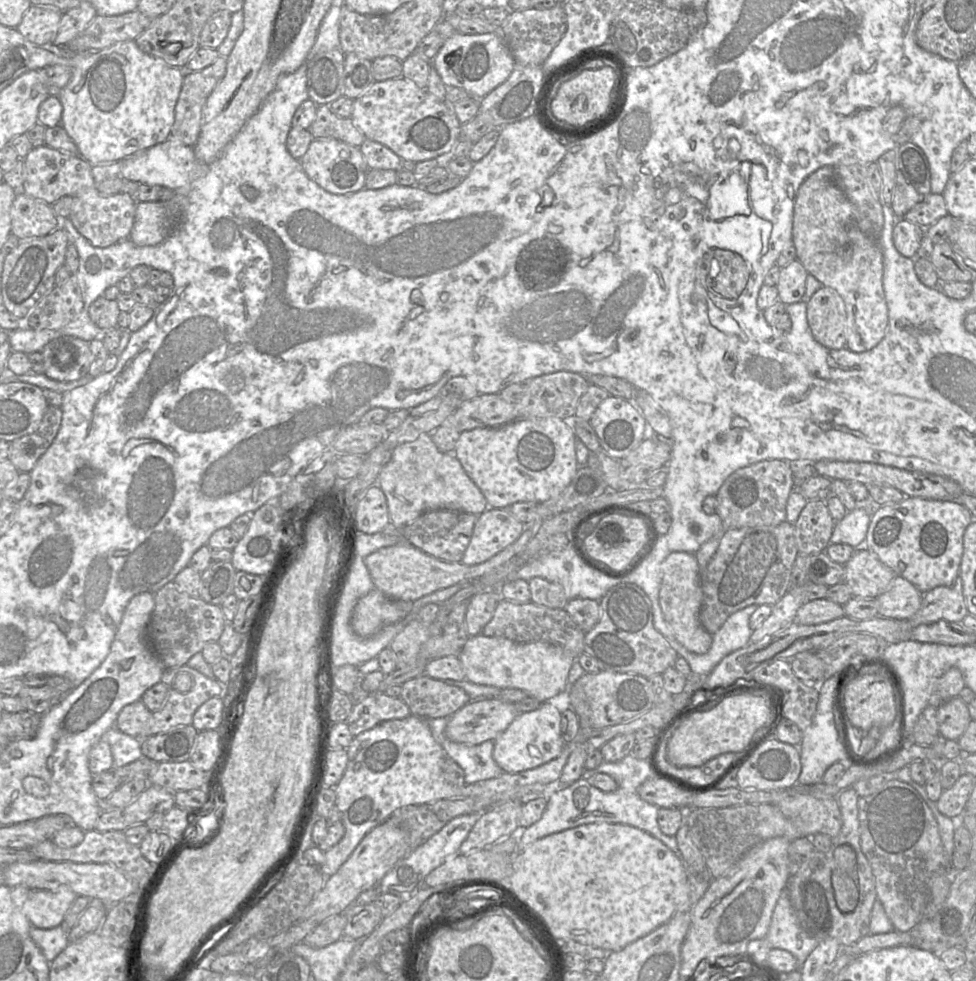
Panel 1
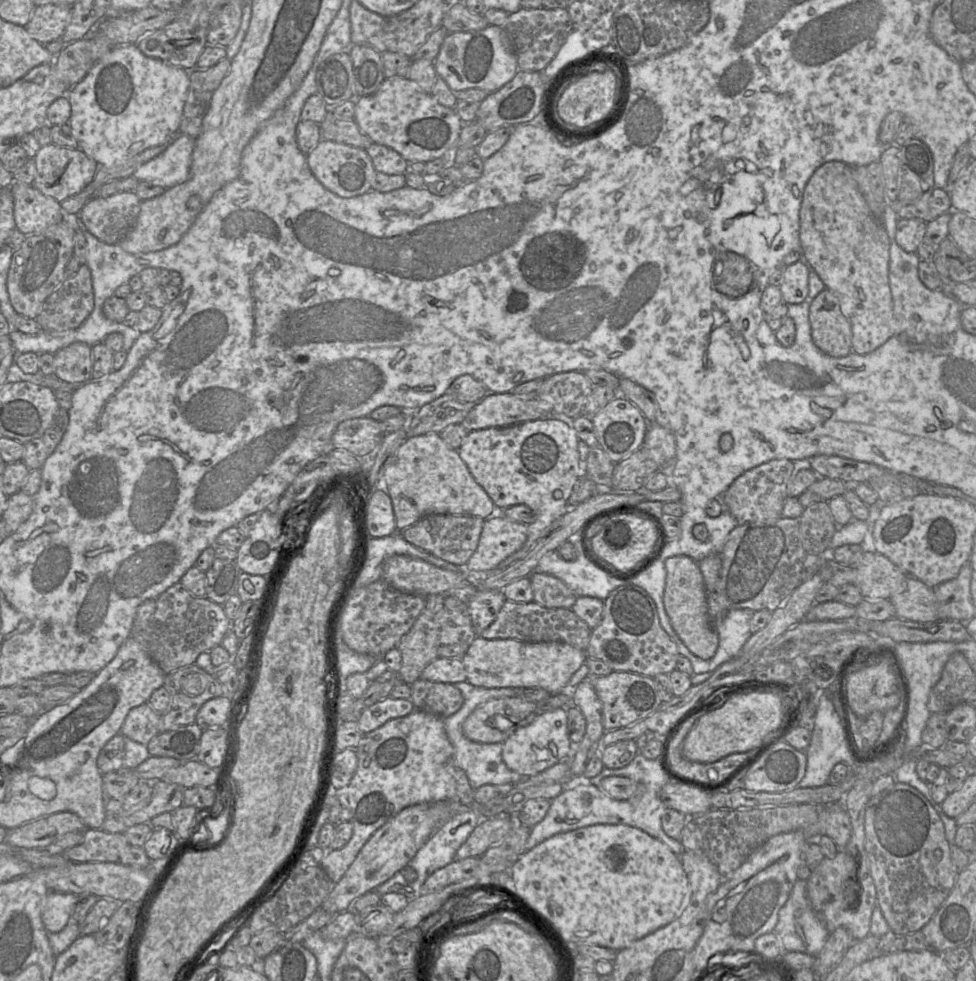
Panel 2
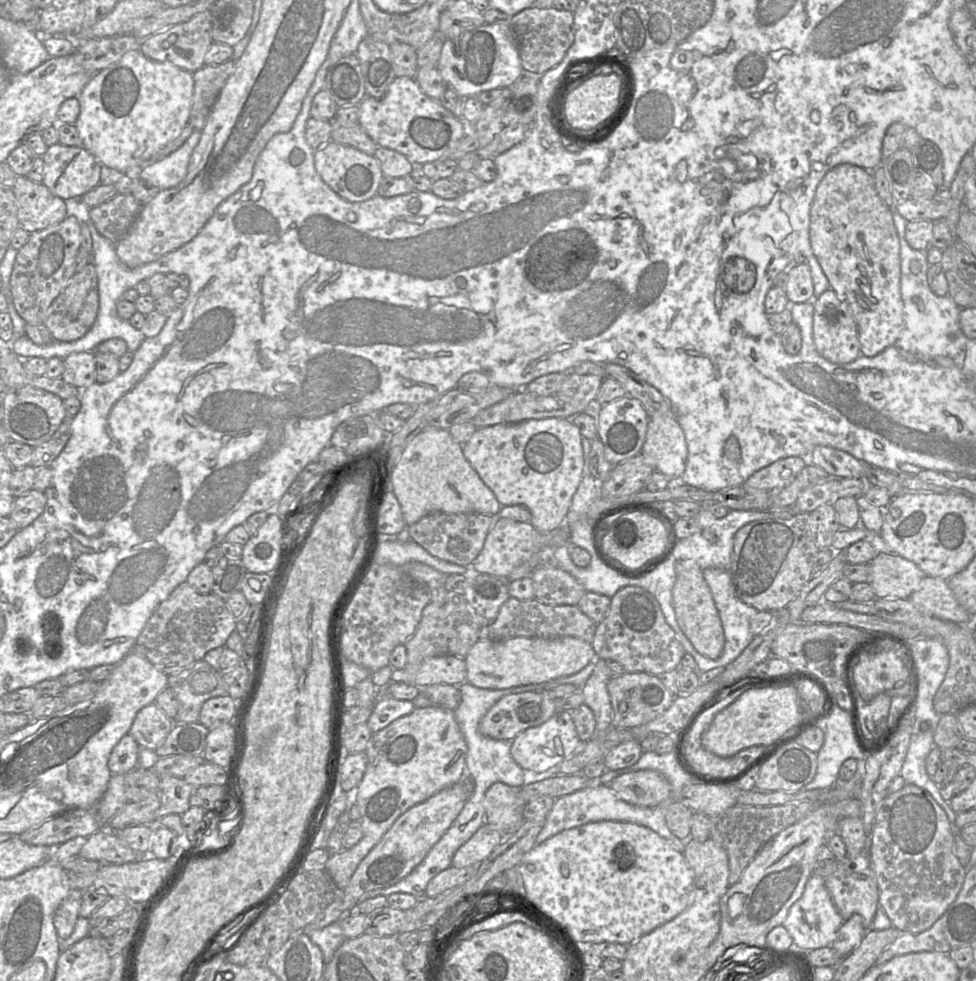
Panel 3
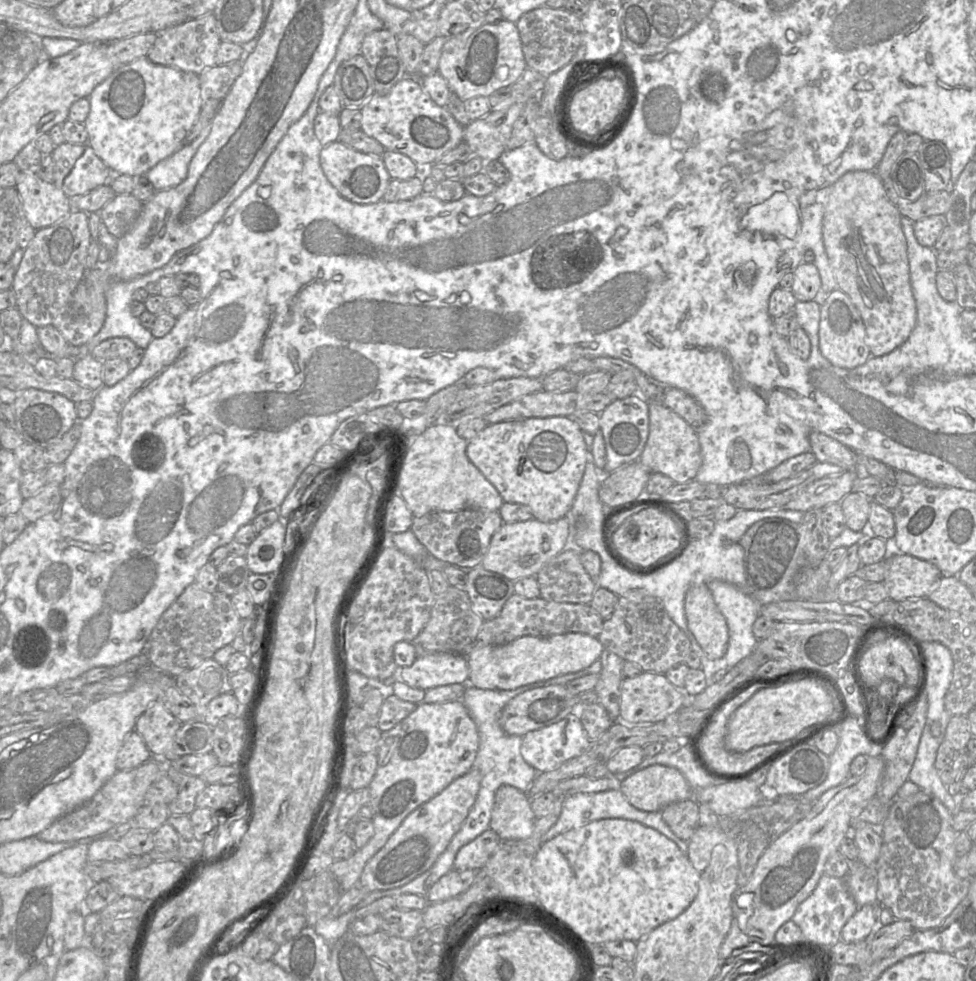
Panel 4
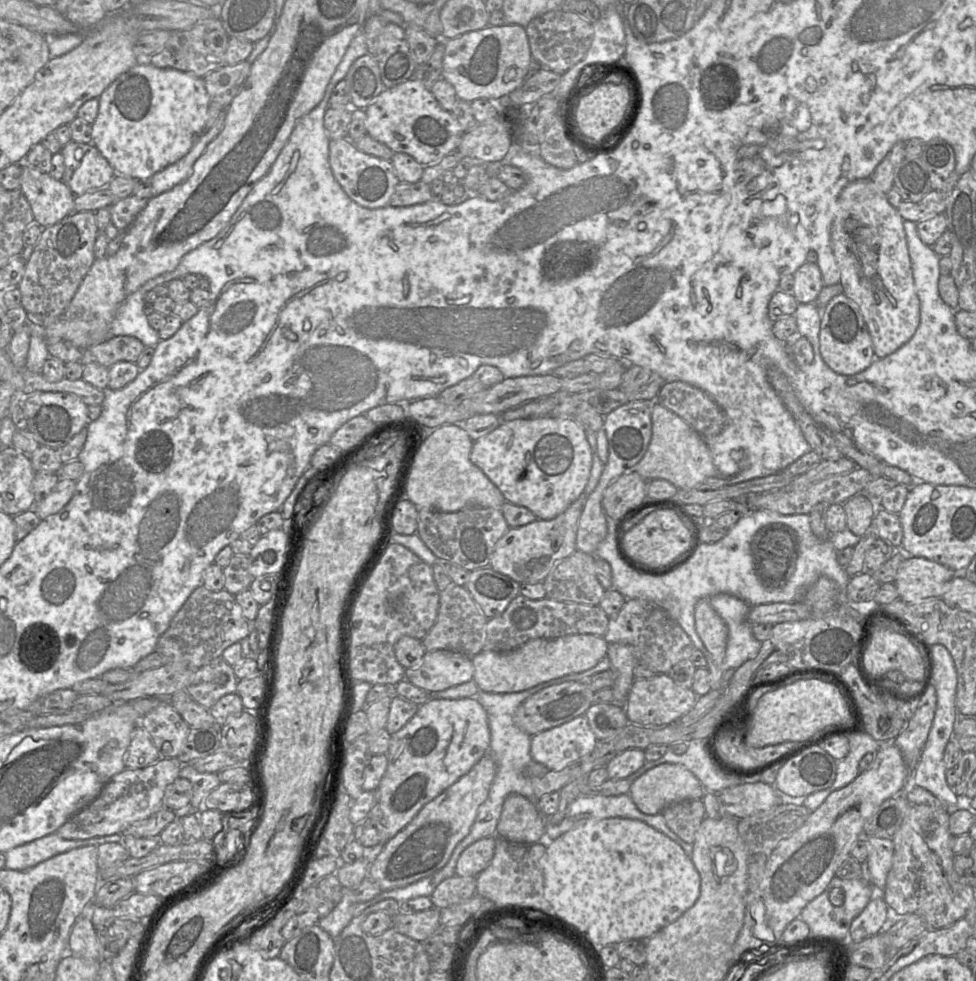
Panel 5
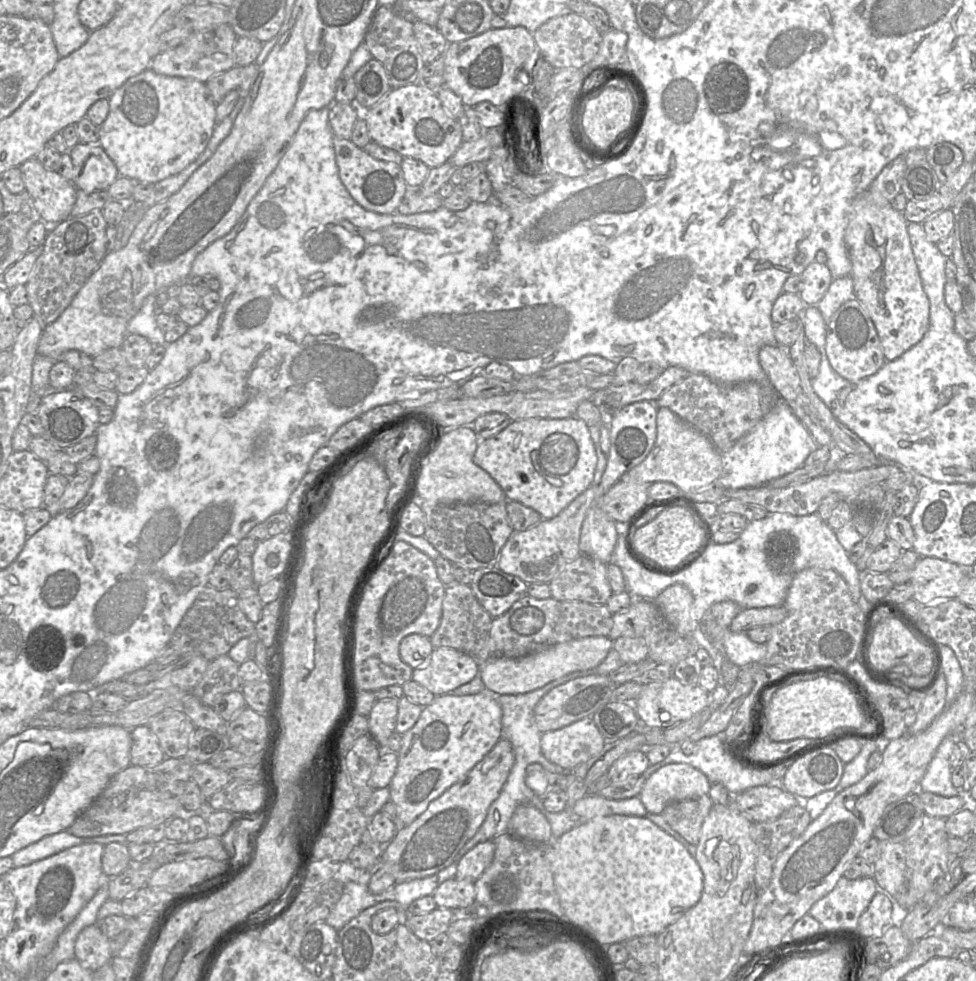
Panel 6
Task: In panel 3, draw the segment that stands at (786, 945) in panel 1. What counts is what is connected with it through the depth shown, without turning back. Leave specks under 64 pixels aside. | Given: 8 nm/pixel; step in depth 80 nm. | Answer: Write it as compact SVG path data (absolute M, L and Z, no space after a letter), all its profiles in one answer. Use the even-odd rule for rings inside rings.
M812 875L806 883L805 890L789 909L787 918L782 924L793 939L793 951L814 950L828 947L835 940L844 919L832 902L829 891L825 886L825 878Z

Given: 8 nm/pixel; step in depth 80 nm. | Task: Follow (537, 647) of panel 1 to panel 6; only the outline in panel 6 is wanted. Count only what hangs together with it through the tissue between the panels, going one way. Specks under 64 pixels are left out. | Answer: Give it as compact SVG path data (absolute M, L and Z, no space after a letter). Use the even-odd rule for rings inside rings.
M588 636L558 643L519 658L497 657L480 662L479 675L490 693L523 694L569 673L597 667L613 648L613 643L608 636Z

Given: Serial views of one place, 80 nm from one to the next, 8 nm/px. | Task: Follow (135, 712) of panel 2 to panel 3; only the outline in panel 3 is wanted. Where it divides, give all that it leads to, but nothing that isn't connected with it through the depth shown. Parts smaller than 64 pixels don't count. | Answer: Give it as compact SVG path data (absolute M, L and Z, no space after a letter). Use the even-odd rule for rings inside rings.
M151 703L136 715L129 734L140 747L156 750L166 739L175 721L168 717L157 704Z

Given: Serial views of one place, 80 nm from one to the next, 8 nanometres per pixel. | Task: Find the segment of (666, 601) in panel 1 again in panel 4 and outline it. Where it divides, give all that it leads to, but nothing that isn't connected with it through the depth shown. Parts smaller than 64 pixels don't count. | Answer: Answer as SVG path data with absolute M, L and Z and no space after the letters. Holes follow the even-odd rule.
M695 584L684 602L687 625L709 659L721 659L728 646L728 626L707 584Z

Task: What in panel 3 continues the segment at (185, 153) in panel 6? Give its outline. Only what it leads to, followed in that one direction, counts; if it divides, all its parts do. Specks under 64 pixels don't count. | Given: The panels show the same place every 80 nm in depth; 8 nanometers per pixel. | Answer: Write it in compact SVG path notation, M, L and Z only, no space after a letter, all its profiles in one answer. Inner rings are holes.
M131 50L125 53L117 62L104 68L91 76L89 82L77 96L80 104L80 113L74 123L82 140L82 145L94 158L110 173L139 173L144 167L153 164L155 155L176 139L189 125L192 98L194 92L193 73L173 65L170 62L158 62L146 57L140 50Z

